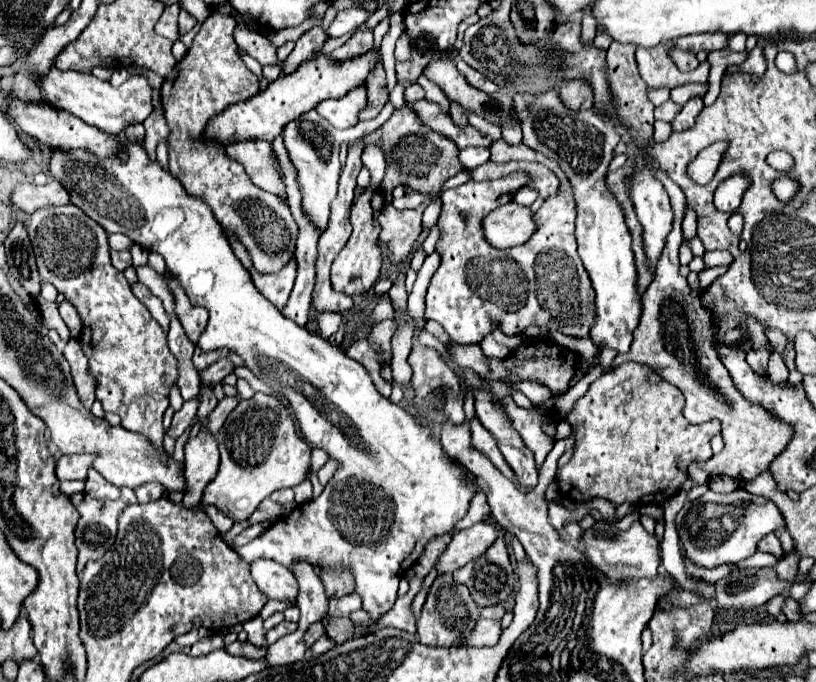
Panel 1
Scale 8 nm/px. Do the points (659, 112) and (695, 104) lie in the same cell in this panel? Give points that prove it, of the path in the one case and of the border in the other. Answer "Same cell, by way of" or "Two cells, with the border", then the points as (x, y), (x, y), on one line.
Two cells, with the border (671, 122), (675, 119), (675, 116), (677, 116), (679, 110), (681, 110), (681, 108), (683, 107)

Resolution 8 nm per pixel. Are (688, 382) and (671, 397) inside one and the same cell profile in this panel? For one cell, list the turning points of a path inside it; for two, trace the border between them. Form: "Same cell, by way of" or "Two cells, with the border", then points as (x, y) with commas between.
Two cells, with the border (648, 365), (659, 372), (660, 377), (681, 389), (686, 398), (683, 410), (685, 418), (690, 423), (703, 423)

